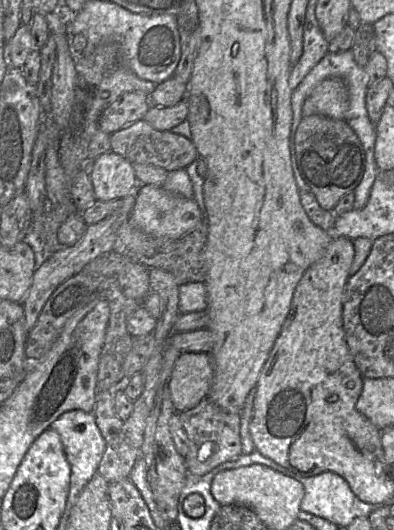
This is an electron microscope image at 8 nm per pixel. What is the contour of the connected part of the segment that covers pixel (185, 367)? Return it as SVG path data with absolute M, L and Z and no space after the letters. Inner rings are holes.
M180 353L168 384L175 412L187 411L198 405L208 395L213 375L210 353Z

